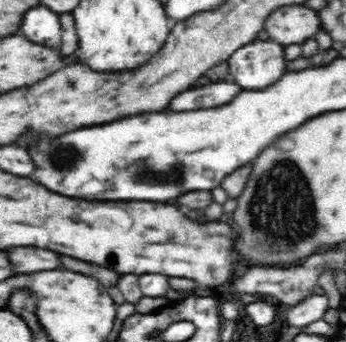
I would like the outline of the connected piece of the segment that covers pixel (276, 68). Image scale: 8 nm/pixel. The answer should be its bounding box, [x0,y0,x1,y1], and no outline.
[229,41,285,91]

